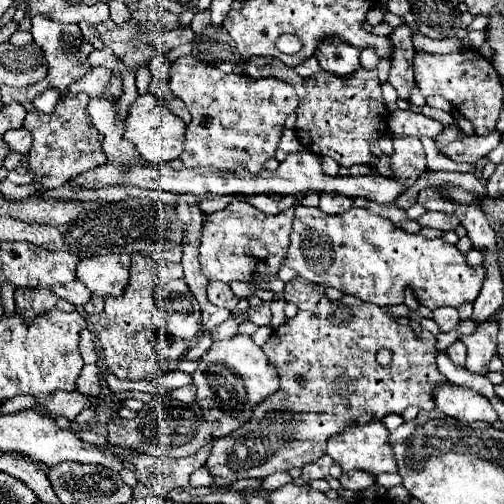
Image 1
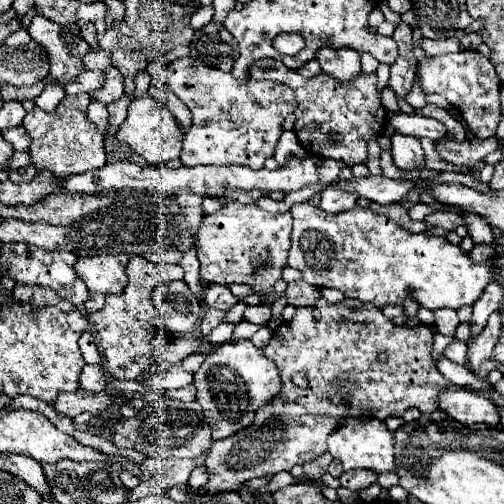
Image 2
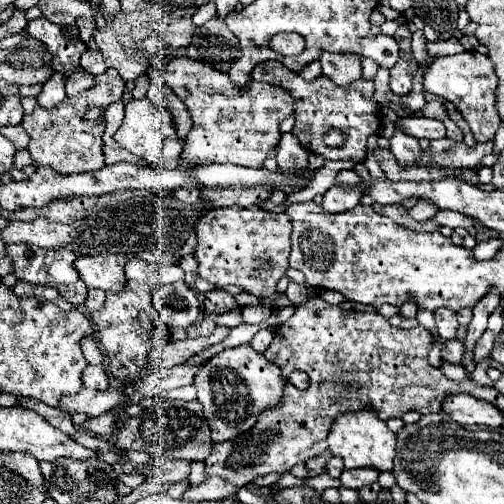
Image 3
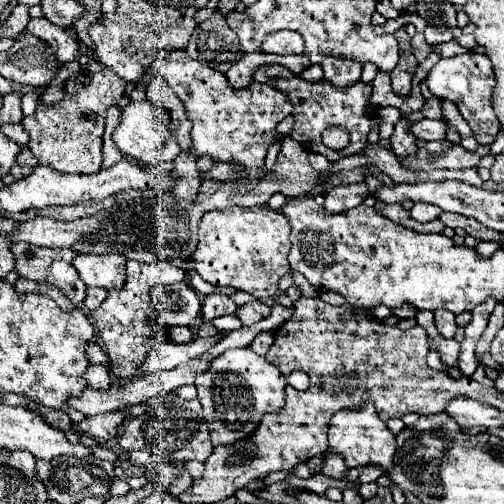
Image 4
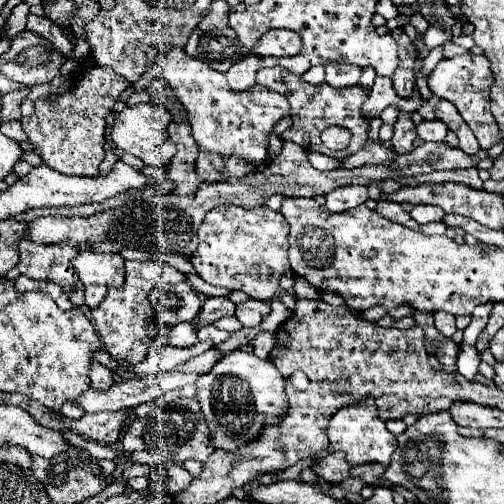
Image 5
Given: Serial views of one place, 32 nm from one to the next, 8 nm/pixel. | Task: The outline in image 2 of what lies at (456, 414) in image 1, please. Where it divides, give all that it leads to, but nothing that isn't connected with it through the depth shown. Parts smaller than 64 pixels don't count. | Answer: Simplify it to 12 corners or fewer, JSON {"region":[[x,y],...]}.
{"region":[[470,390],[444,392],[440,410],[464,426],[496,428],[496,406]]}

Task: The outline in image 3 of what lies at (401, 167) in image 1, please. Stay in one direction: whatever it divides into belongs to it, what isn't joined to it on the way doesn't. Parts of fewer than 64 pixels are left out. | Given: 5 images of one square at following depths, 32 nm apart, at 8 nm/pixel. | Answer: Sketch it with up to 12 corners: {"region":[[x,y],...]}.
{"region":[[398,126],[390,150],[400,166],[412,166],[422,152],[414,136]]}

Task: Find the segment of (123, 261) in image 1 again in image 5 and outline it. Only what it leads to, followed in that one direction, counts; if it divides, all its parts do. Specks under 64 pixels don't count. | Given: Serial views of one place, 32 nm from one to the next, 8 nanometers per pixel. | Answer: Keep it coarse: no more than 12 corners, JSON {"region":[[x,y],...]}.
{"region":[[80,250],[72,266],[84,286],[120,288],[120,254]]}

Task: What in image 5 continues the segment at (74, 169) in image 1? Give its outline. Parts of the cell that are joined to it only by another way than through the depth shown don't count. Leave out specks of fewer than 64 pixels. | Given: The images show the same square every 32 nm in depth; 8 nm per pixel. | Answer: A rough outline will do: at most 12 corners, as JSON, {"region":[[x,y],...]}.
{"region":[[80,64],[22,126],[52,170],[96,176],[104,118],[130,82]]}

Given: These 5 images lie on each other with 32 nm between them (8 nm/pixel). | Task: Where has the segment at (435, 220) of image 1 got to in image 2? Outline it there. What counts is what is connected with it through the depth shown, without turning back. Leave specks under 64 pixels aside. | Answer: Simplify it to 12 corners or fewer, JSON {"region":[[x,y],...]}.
{"region":[[436,210],[426,218],[434,226],[456,230],[466,226],[466,218],[458,212]]}

